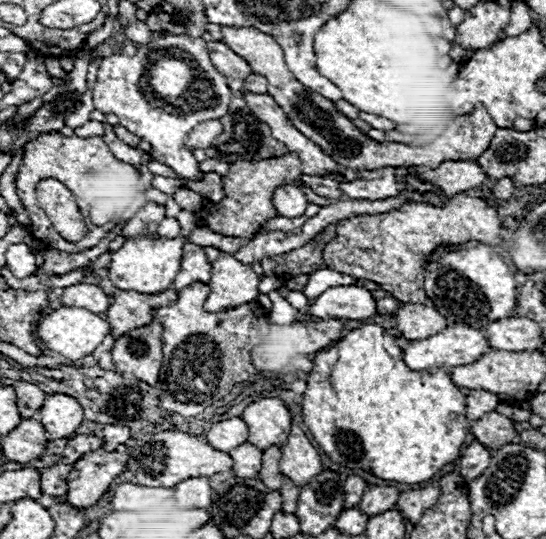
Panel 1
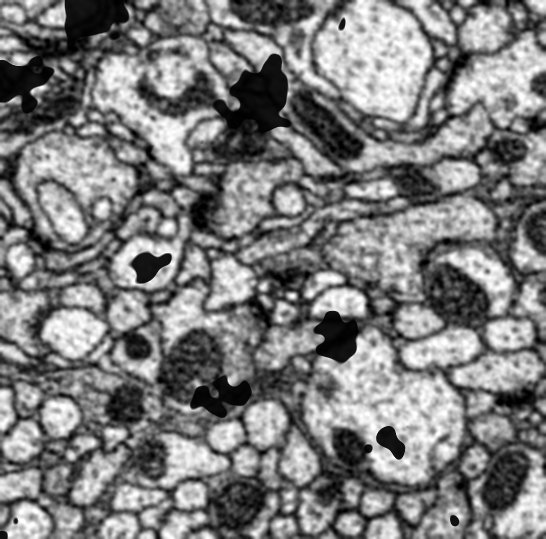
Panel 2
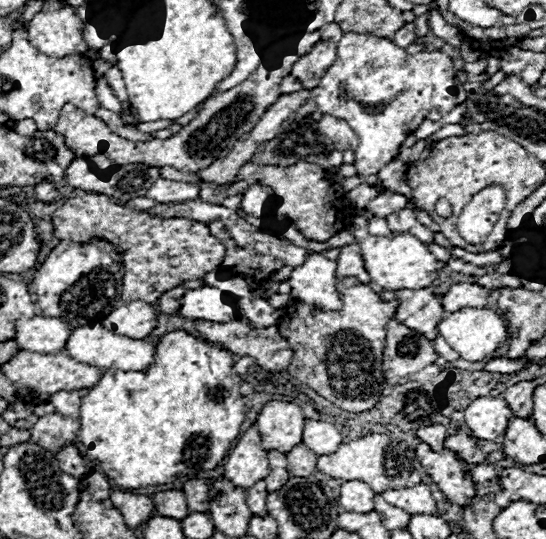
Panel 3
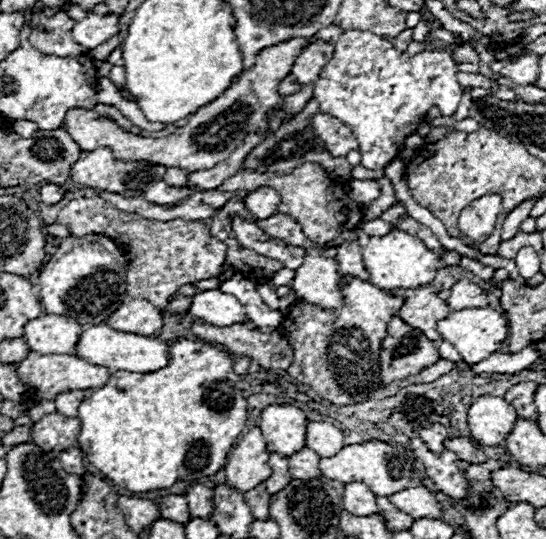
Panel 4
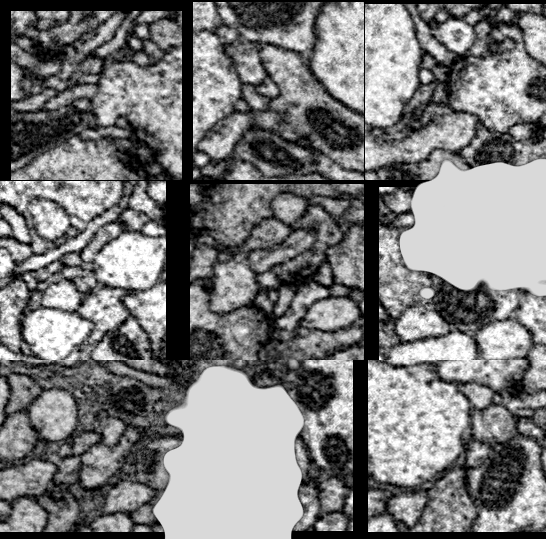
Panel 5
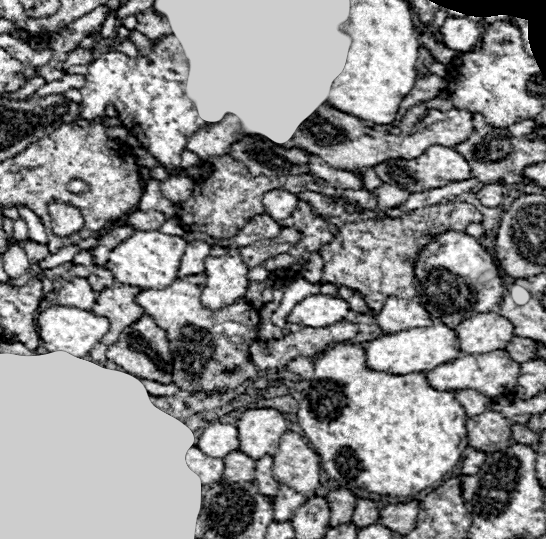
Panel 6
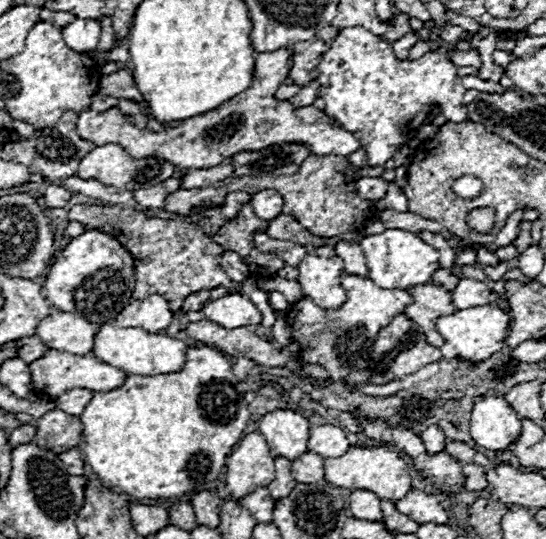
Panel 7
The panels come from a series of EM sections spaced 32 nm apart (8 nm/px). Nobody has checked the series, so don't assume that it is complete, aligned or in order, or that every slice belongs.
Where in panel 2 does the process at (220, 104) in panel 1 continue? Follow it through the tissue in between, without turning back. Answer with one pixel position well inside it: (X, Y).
(162, 94)

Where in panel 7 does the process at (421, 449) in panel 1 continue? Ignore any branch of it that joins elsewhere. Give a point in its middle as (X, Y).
(157, 437)

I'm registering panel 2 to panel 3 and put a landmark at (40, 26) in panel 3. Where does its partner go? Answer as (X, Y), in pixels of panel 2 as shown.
(505, 26)

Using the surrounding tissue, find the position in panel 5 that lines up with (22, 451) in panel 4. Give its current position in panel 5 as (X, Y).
(526, 444)

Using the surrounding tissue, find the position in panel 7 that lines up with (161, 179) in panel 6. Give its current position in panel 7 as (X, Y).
(384, 179)

